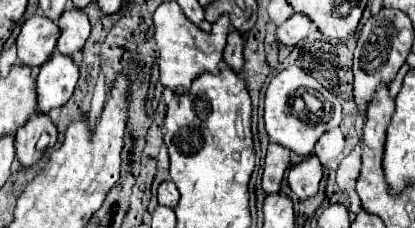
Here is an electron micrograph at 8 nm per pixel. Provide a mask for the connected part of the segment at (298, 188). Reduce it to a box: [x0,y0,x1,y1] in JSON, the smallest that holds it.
[287,155,323,199]

